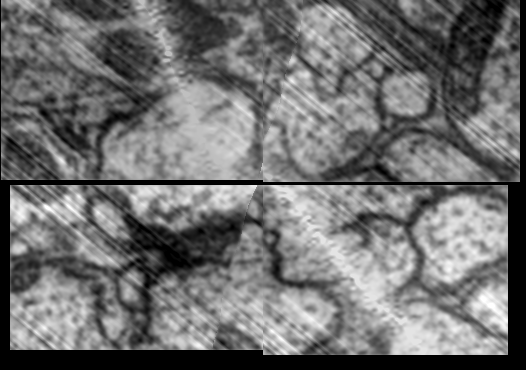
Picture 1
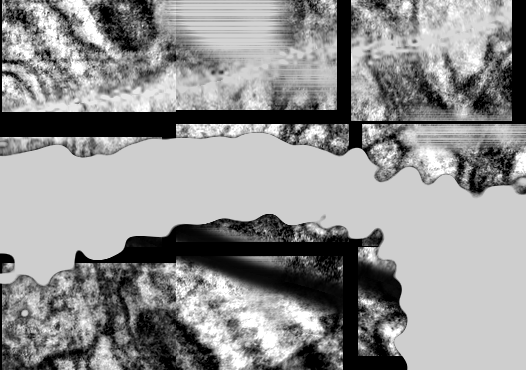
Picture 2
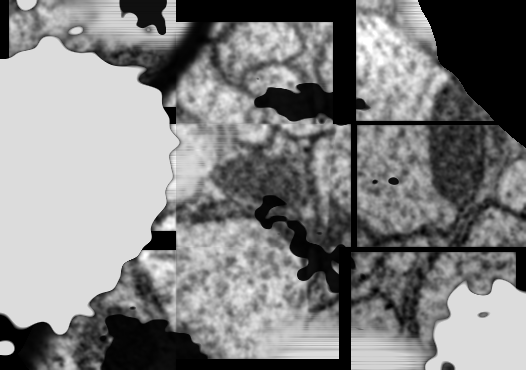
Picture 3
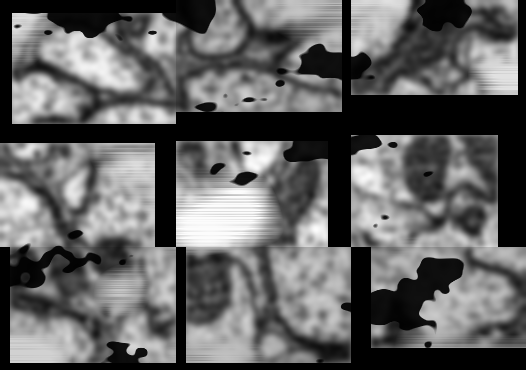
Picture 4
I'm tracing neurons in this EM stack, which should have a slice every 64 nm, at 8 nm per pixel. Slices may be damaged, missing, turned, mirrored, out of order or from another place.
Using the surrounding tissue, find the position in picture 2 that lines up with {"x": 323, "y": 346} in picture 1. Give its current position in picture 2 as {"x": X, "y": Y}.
{"x": 321, "y": 350}

